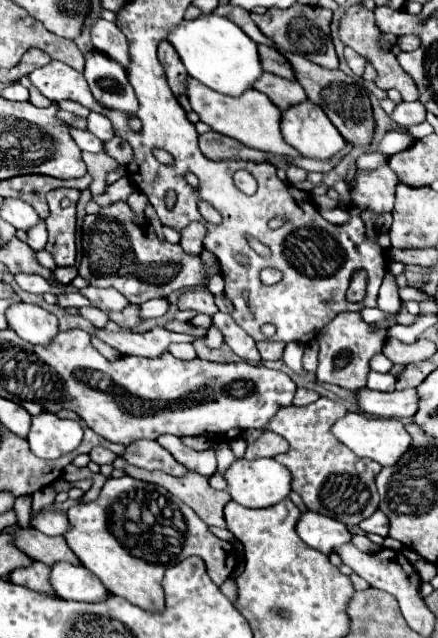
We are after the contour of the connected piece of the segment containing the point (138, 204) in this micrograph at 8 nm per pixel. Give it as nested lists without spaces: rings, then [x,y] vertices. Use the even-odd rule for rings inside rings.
[[[133,191],[133,193],[129,195],[127,203],[131,205],[131,209],[133,209],[135,213],[143,213],[143,211],[145,211],[145,205],[147,205],[147,197],[145,197],[141,191]]]

